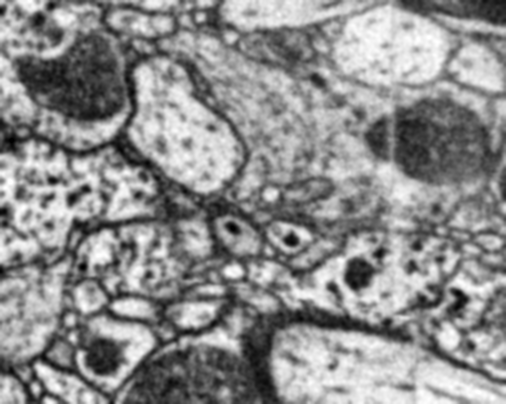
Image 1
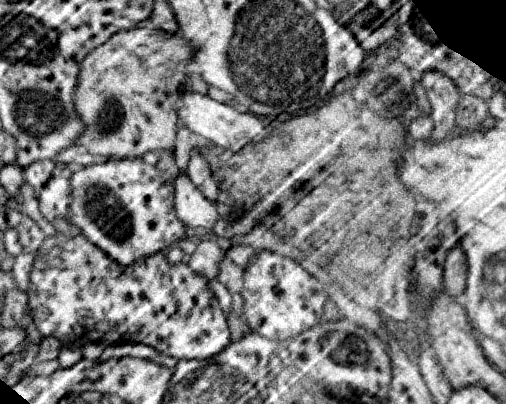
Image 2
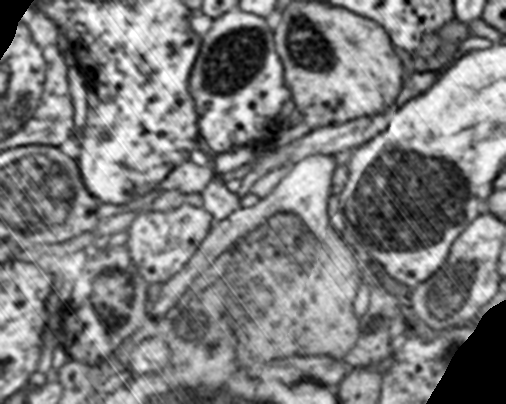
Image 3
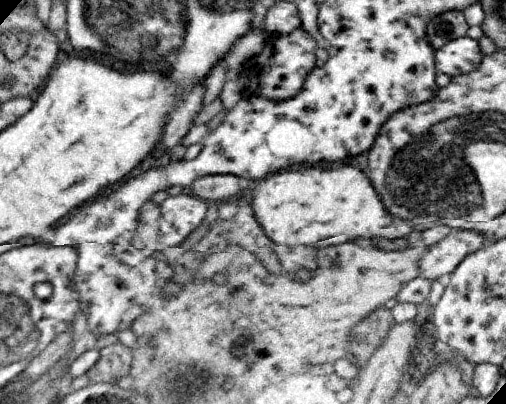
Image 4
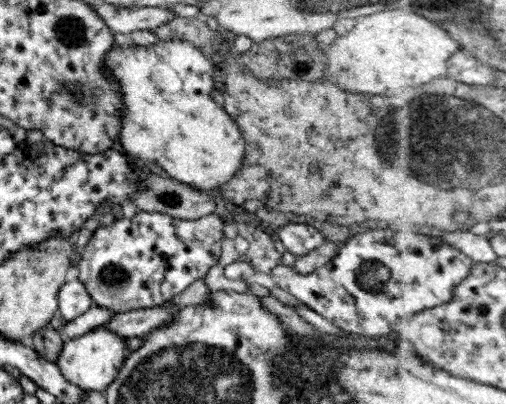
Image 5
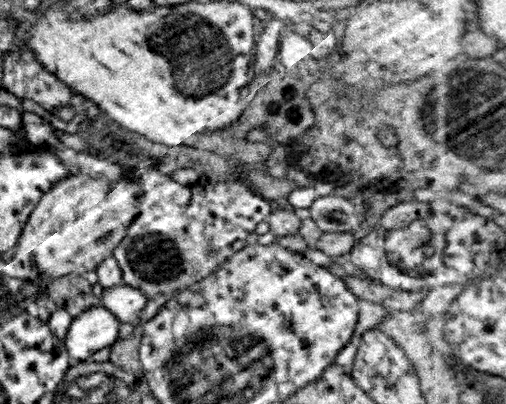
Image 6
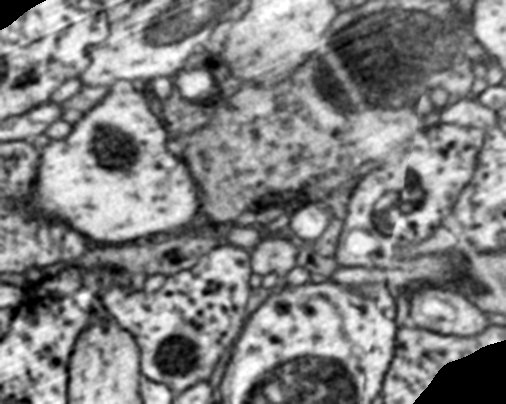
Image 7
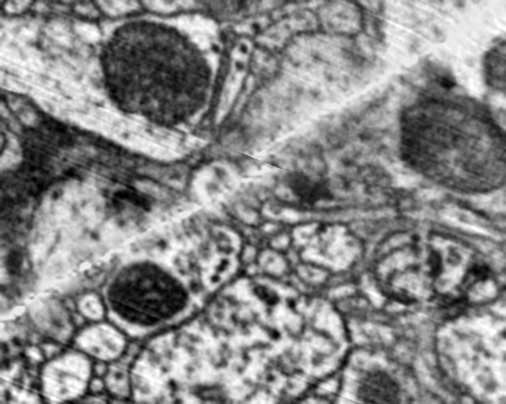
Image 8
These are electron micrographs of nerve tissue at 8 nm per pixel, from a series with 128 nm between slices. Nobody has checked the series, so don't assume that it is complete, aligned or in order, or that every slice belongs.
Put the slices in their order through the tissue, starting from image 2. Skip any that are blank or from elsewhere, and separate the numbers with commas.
2, 3, 8, 6, 7, 5, 1, 4

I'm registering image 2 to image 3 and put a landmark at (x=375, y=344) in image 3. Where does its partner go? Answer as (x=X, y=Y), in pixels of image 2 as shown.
(x=416, y=100)

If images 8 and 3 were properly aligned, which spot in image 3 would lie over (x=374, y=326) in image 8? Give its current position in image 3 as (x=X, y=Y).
(x=88, y=227)

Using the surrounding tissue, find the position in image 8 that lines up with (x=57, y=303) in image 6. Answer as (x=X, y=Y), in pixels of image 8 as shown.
(x=42, y=338)

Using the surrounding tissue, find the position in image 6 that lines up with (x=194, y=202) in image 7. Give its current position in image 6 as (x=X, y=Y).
(x=248, y=131)

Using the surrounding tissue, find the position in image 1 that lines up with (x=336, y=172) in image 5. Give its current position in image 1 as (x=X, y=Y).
(x=324, y=172)

